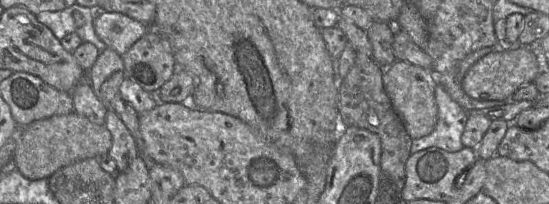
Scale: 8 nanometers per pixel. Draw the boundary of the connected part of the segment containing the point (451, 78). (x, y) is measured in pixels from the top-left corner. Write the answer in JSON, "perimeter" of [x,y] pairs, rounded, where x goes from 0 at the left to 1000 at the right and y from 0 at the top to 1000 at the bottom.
{"perimeter":[[[905,211],[894,230],[880,230],[852,265],[818,343],[792,363],[798,402],[809,426],[820,475],[847,539],[882,534],[898,525],[903,490],[869,490],[852,471],[842,431],[842,392],[852,338],[883,270],[913,240]]]}

